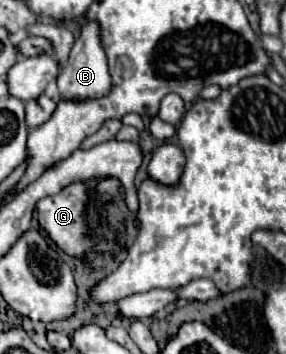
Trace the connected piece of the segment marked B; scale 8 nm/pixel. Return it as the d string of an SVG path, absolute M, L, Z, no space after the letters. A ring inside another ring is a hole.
M88 21L82 27L80 37L76 39L68 63L62 67L58 75L58 89L64 99L88 99L88 97L104 97L110 91L110 73L106 63L106 53L100 45L100 25L96 21Z

